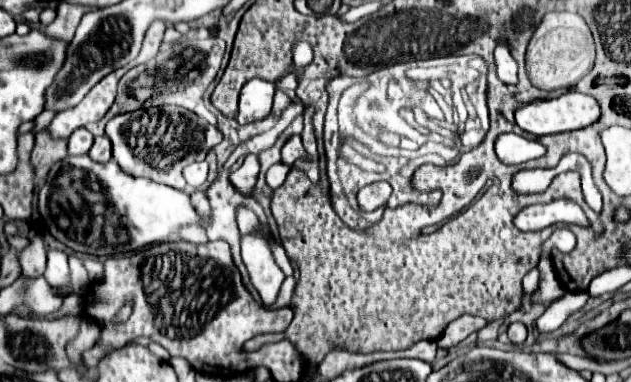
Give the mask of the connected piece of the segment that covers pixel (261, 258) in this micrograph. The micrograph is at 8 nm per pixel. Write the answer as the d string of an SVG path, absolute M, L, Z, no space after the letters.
M259 232L241 234L241 256L263 304L273 304L283 284L283 272L273 258L267 238Z

